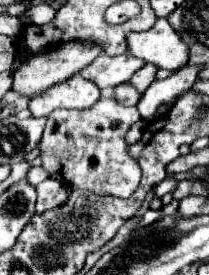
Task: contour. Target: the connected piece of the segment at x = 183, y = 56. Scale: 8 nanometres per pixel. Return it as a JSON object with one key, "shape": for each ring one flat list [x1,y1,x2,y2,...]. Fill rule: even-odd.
{"shape":[[159,18,153,28,145,32,129,32,127,50,163,70,177,70,185,66,189,56,185,42,169,26,165,18]]}

